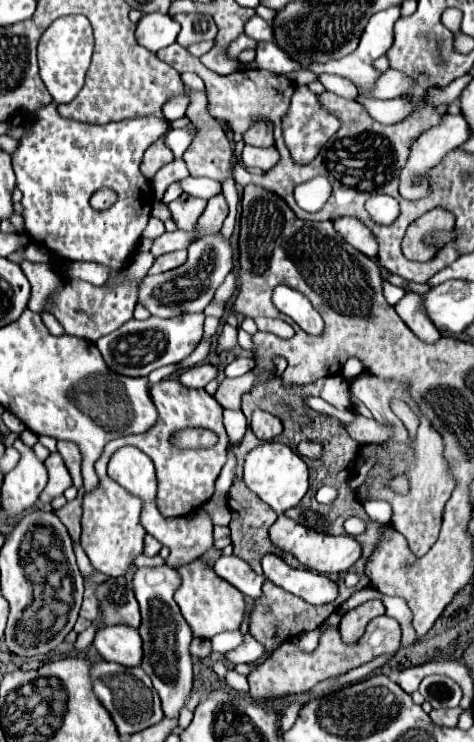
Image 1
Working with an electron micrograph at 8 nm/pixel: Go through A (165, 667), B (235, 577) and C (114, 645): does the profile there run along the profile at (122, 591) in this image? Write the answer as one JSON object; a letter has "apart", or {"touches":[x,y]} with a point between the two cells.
{"A":{"touches":[138,606]},"B":"apart","C":{"touches":[124,624]}}

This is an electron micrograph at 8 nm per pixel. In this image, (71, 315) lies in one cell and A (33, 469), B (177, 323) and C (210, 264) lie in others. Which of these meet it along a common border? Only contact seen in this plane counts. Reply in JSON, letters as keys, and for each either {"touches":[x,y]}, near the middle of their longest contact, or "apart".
{"A":"apart","B":{"touches":[115,330]},"C":{"touches":[136,291]}}

